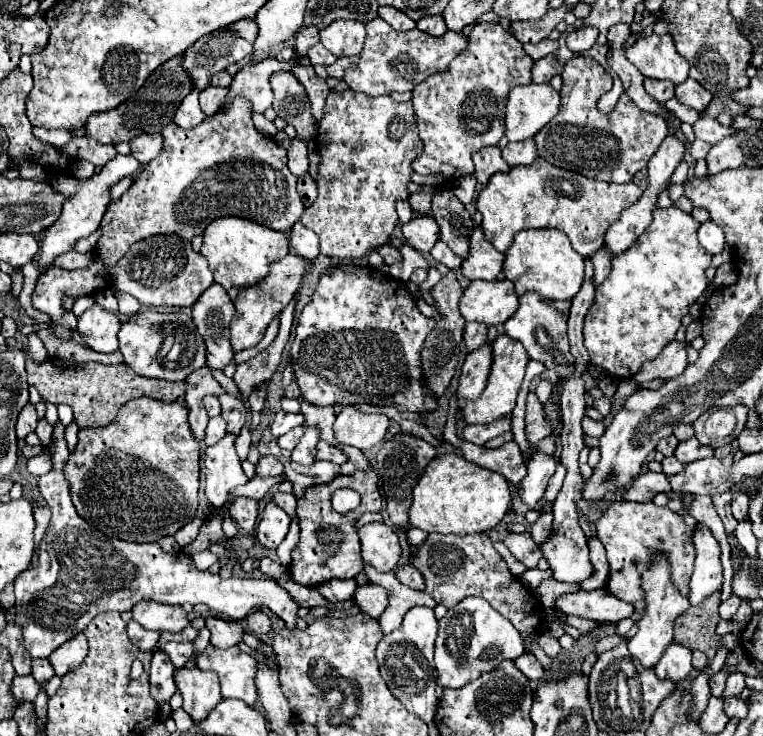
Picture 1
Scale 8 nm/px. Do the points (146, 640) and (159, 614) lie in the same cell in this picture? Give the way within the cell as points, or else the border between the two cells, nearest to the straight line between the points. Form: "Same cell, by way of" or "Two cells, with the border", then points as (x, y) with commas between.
Two cells, with the border (133, 620), (139, 623), (141, 627), (144, 627), (149, 631), (160, 632)

